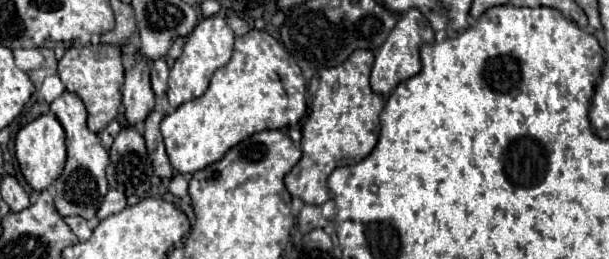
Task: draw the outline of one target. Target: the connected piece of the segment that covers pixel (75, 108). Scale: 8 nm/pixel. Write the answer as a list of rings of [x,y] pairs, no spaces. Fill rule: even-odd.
[[[65,92],[57,100],[51,102],[51,112],[57,116],[61,126],[67,134],[67,162],[61,176],[55,180],[55,210],[59,216],[81,216],[85,220],[93,220],[97,210],[107,194],[107,176],[105,168],[109,164],[109,152],[103,148],[99,136],[87,128],[87,112],[83,102],[75,96]]]

